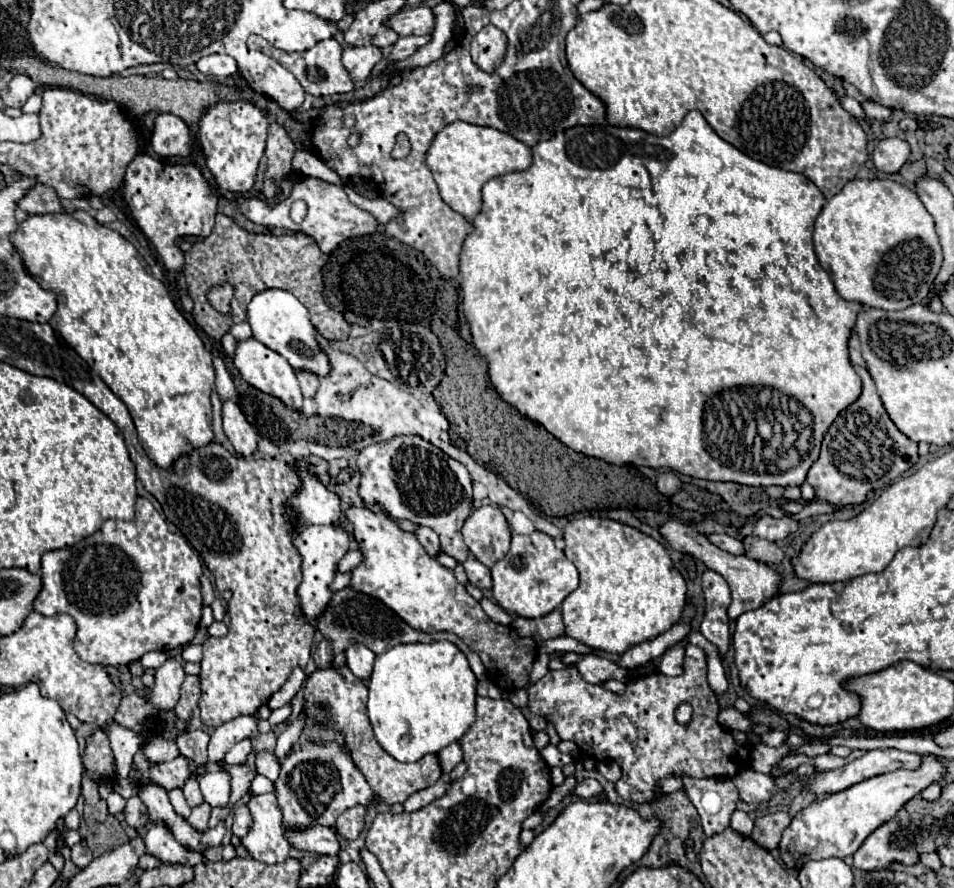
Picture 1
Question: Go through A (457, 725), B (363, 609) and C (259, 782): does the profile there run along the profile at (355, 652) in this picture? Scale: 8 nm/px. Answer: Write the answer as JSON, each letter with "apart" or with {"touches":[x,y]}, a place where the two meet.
{"A":{"touches":[372,668]},"B":{"touches":[363,644]},"C":"apart"}

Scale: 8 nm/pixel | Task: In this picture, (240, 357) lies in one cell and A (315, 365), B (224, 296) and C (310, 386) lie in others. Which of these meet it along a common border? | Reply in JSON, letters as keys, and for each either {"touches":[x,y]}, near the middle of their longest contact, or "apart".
{"A":{"touches":[274,351]},"B":"apart","C":{"touches":[298,383]}}

